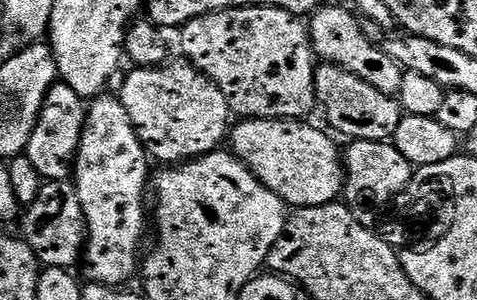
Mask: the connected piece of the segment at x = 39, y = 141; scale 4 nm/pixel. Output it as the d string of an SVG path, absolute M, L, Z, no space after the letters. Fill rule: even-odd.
M56 81L55 85L49 88L49 92L45 96L45 100L43 101L43 107L41 108L41 112L39 113L39 119L37 120L37 124L33 128L33 136L29 140L29 144L27 145L25 156L30 160L35 168L37 168L37 172L39 173L39 177L44 180L55 180L51 178L61 178L57 180L63 180L63 177L70 175L73 170L73 163L75 160L75 154L79 151L79 141L81 140L81 136L83 135L83 124L87 120L87 110L85 109L85 100L80 96L77 92L73 92L73 88L69 88L63 81Z

